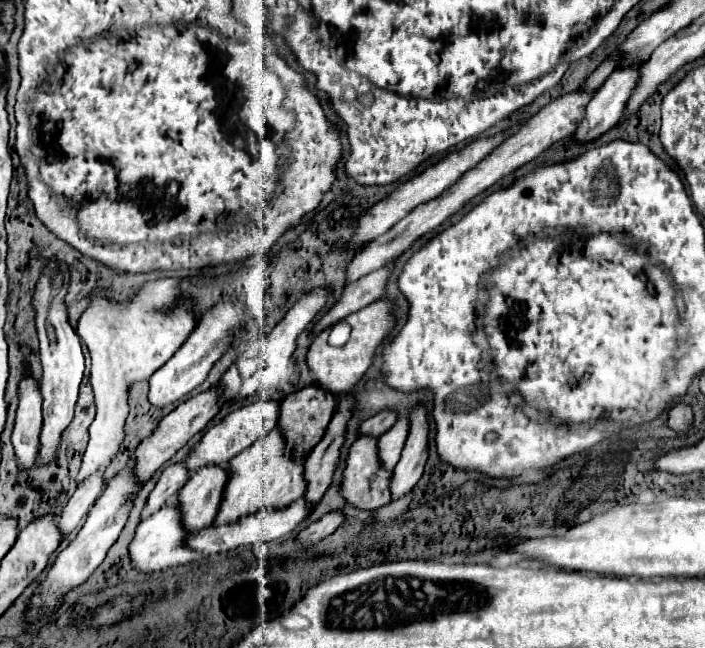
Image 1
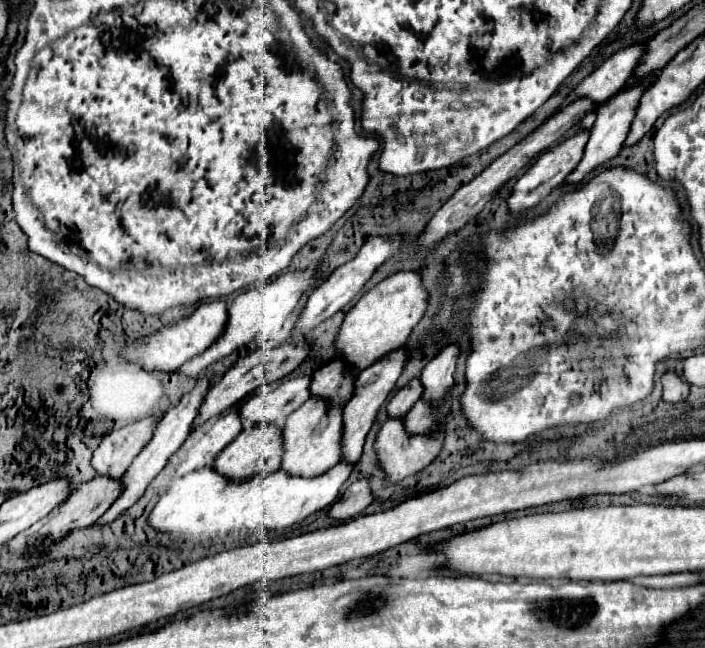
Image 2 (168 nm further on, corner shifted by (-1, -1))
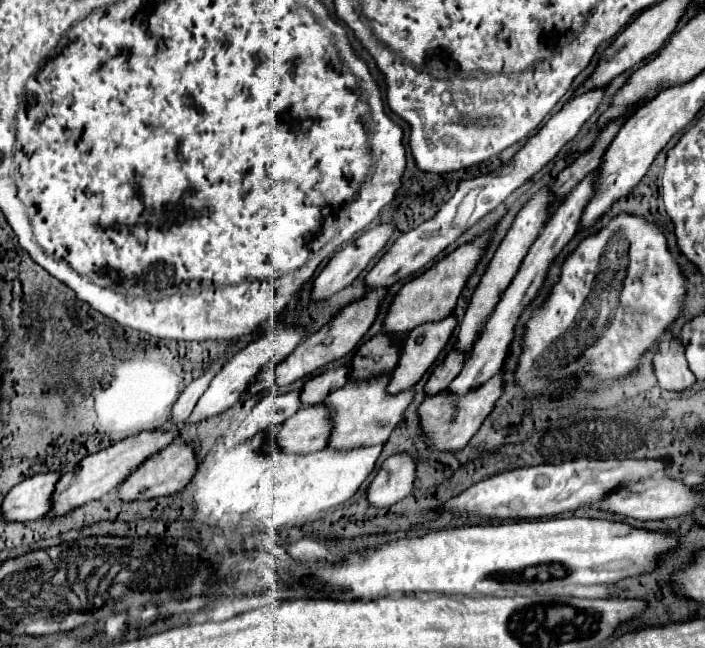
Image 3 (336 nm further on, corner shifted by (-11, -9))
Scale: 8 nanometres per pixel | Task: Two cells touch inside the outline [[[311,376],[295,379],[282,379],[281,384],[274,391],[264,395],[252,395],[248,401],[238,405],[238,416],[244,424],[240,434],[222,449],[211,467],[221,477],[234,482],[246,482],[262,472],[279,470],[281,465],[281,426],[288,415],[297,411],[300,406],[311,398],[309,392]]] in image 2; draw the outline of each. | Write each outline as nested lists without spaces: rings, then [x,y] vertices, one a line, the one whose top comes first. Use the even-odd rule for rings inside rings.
[[[311,376],[282,379],[274,391],[268,391],[264,395],[252,395],[248,401],[238,405],[238,416],[244,425],[282,426],[288,415],[297,411],[307,399],[311,398],[310,379]]]
[[[262,424],[257,426],[244,425],[240,434],[222,449],[211,467],[221,477],[234,482],[246,482],[262,472],[279,470],[281,465],[281,426]]]

